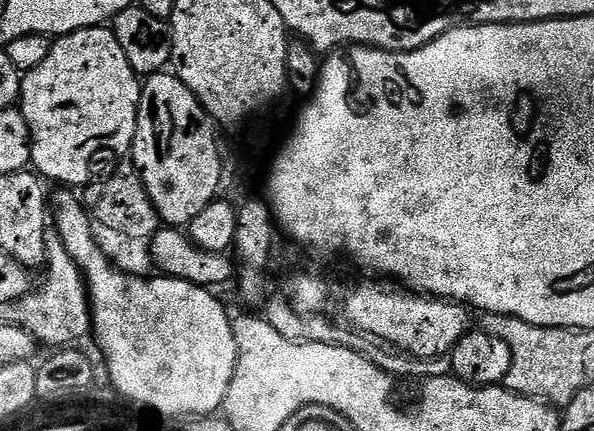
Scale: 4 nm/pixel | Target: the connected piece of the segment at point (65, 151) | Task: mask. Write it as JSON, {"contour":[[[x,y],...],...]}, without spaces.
{"contour":[[[95,25],[74,31],[52,41],[50,55],[30,72],[23,74],[20,83],[18,108],[24,114],[32,136],[32,165],[41,178],[57,181],[60,187],[84,187],[93,180],[92,160],[109,149],[117,158],[127,158],[132,151],[136,120],[140,106],[141,78],[130,67],[126,51],[122,51],[111,28]]]}

